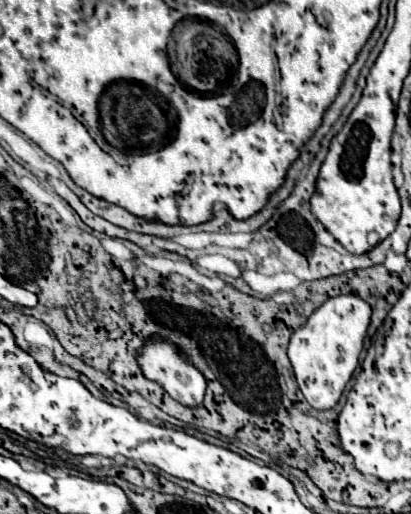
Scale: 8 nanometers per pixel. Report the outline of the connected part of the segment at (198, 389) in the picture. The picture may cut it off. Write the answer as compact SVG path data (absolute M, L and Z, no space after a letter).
M153 340L145 342L145 346L143 346L141 354L139 354L139 366L143 368L143 374L145 374L147 378L159 382L159 384L165 388L165 392L167 392L173 400L177 400L179 404L183 404L183 406L187 406L187 408L197 408L197 406L203 404L203 394L205 394L207 380L203 378L203 374L201 374L195 366L187 364L187 362L179 356L179 350L177 350L173 344L165 342L165 340L163 340L163 342L153 342Z

